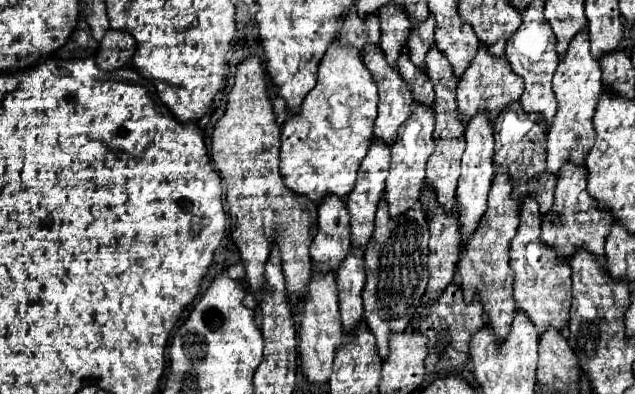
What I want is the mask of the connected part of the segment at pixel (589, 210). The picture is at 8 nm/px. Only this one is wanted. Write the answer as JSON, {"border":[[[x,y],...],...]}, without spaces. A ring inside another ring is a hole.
{"border":[[[566,163],[562,167],[558,175],[558,185],[554,191],[552,213],[546,213],[542,217],[542,237],[540,239],[556,247],[560,257],[570,257],[574,253],[574,247],[584,247],[590,253],[598,255],[600,263],[604,263],[604,241],[606,241],[614,215],[610,213],[610,209],[600,207],[598,201],[590,197],[586,183],[588,183],[588,171],[584,165]]]}

